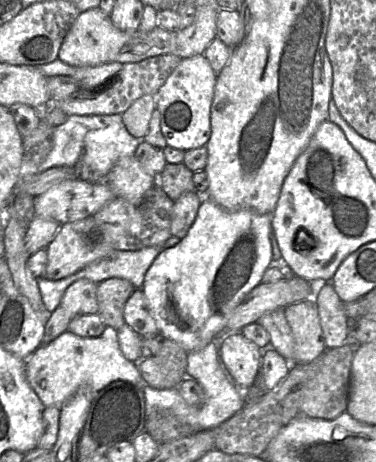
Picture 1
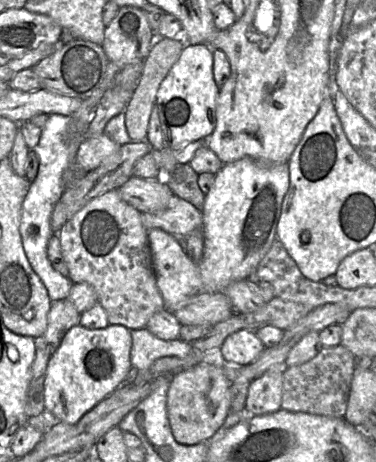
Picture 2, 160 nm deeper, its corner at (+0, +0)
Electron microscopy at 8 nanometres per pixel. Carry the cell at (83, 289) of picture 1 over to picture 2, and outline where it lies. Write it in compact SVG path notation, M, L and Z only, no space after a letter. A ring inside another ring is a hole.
M68 297L52 302L47 328L42 336L50 354L59 347L67 331L79 323L80 315Z

